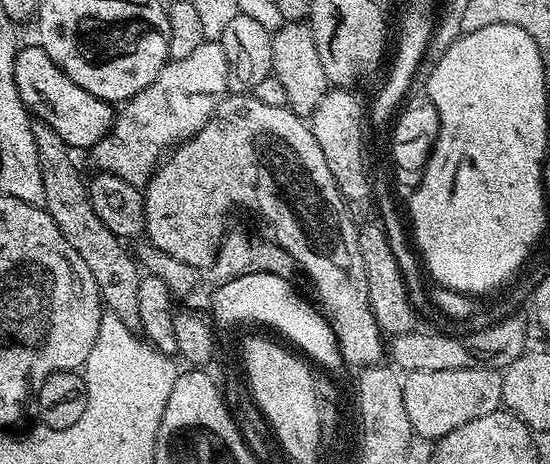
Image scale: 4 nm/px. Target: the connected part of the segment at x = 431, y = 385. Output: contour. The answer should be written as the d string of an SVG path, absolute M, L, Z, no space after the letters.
M484 365L406 373L402 385L408 419L413 432L422 439L443 437L464 423L472 423L472 419L480 419L480 415L492 415L503 408L501 372Z

